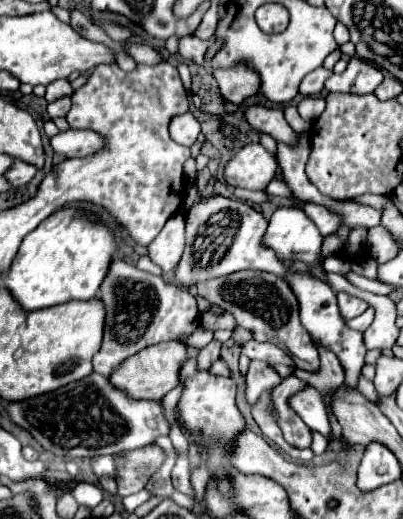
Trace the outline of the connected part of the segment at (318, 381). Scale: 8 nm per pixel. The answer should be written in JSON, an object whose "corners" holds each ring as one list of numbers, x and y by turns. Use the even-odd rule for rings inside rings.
{"corners":[[319,345,317,349,319,349,319,355,321,355,323,371,319,371,319,373,301,373,299,377,309,381,317,391,327,391,327,387,339,387,339,383,343,383,343,379,345,379,345,369,343,369,341,361,327,347]]}

